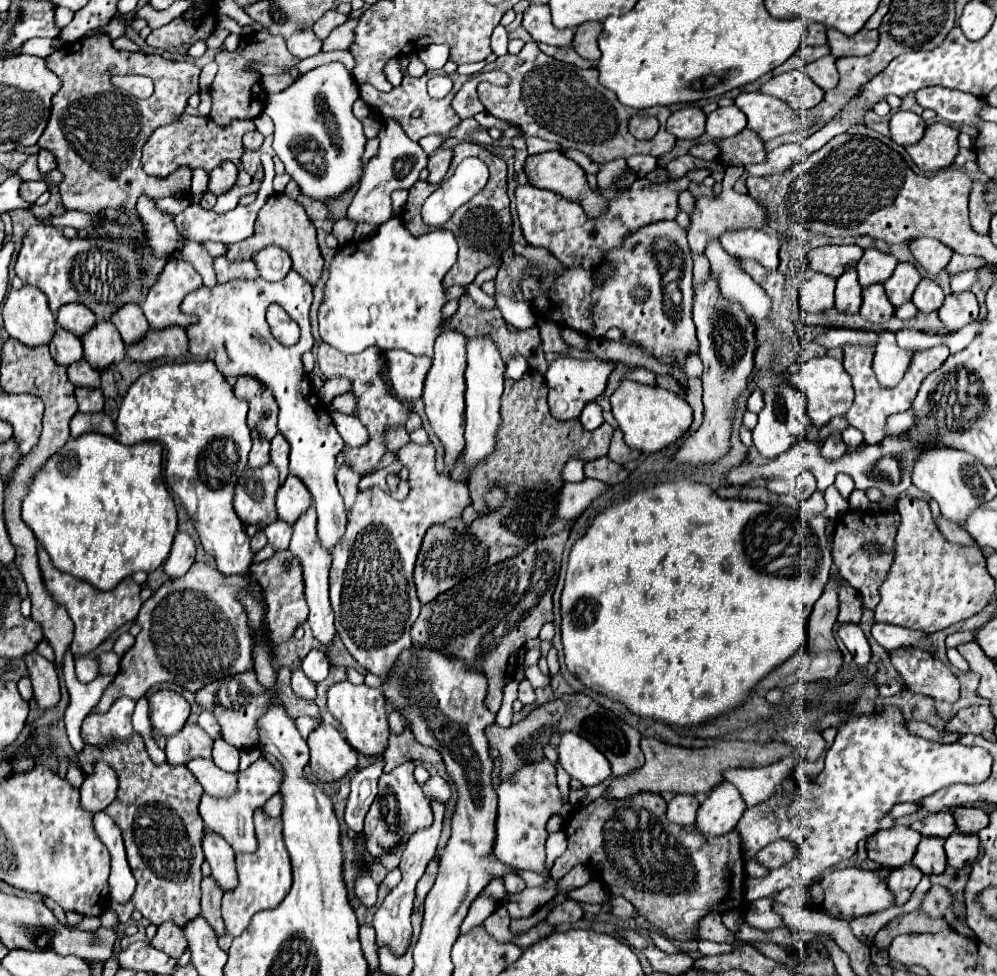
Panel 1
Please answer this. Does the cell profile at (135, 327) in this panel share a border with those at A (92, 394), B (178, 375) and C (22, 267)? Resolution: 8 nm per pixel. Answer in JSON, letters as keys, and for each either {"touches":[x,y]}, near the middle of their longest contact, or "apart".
{"A":"apart","B":"apart","C":{"touches":[123,306]}}

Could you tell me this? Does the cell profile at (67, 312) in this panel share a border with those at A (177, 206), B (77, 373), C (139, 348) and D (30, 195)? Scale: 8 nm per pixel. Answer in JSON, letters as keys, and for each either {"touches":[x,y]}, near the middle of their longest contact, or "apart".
{"A":"apart","B":"apart","C":"apart","D":"apart"}

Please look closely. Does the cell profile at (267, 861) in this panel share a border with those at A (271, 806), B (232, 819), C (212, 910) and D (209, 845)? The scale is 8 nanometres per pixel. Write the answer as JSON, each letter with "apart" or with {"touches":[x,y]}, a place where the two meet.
{"A":{"touches":[268,815]},"B":{"touches":[254,834]},"C":{"touches":[221,913]},"D":{"touches":[236,874]}}

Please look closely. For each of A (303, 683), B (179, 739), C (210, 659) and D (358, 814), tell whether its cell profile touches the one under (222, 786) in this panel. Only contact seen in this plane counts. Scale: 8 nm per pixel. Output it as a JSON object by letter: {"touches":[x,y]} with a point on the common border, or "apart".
{"A":"apart","B":{"touches":[198,757]},"C":"apart","D":"apart"}

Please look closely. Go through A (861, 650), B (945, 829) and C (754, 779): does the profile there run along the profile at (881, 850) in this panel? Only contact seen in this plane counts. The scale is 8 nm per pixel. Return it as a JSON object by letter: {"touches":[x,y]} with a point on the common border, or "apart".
{"A":"apart","B":{"touches":[915,831]},"C":"apart"}

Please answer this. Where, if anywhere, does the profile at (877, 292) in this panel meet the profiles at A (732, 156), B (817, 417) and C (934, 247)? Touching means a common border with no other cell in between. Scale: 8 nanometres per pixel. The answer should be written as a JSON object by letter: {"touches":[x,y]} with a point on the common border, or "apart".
{"A":"apart","B":"apart","C":"apart"}

